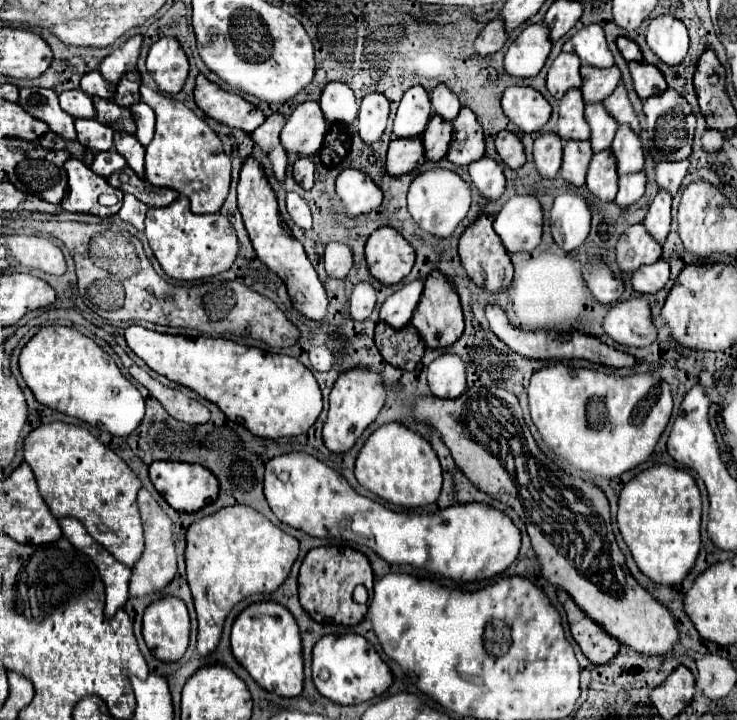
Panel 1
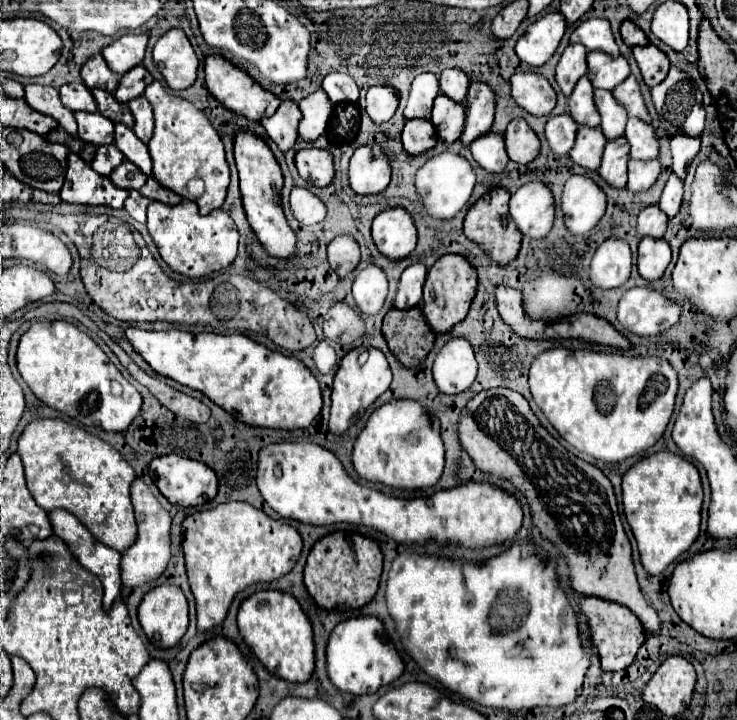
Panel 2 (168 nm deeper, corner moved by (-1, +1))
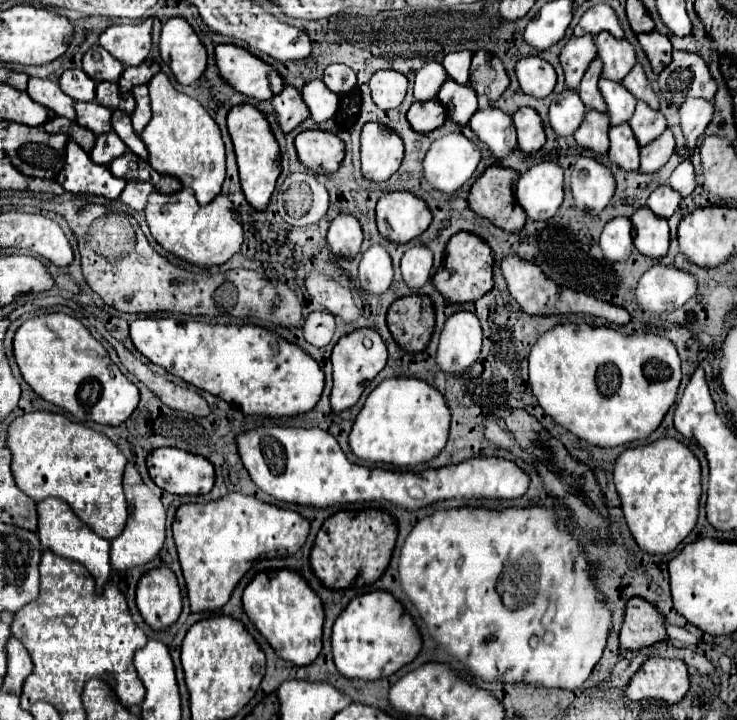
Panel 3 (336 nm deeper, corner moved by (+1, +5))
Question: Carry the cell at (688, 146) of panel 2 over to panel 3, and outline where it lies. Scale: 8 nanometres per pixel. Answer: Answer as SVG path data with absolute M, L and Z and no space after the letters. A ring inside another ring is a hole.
M686 98L686 102L680 106L680 126L686 138L688 152L694 152L696 138L704 132L704 128L712 120L712 112L714 112L714 102Z

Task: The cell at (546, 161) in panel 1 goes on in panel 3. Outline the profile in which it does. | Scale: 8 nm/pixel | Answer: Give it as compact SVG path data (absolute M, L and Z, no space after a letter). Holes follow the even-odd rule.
M564 90L558 94L548 110L550 126L558 136L572 136L578 130L584 114L586 106L582 106L582 100L574 90Z

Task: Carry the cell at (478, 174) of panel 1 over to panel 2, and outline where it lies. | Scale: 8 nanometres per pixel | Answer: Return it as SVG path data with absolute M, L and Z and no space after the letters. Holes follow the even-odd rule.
M490 130L490 134L476 138L470 150L474 160L488 172L502 172L510 160L504 146L504 134L496 134L494 130Z

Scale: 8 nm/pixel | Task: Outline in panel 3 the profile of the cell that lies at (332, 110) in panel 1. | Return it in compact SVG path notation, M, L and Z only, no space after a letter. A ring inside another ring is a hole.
M330 64L324 70L324 84L336 92L336 94L346 94L356 86L356 74L344 64Z

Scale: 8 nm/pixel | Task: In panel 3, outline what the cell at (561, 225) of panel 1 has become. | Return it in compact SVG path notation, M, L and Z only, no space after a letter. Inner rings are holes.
M580 156L570 178L570 190L574 206L578 210L598 214L606 208L614 194L614 178L606 166L594 158Z

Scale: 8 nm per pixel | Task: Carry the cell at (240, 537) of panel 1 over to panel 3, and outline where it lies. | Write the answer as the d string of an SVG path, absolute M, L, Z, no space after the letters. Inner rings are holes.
M234 492L234 494L226 494L226 498L220 498L208 504L182 504L176 510L172 530L174 530L174 542L178 548L182 572L188 586L192 612L214 612L214 610L220 610L230 600L232 590L236 588L240 578L248 572L254 560L268 558L270 554L288 556L298 552L306 542L306 536L310 532L310 522L304 520L294 510L282 510L272 504L260 502L254 496L244 496Z

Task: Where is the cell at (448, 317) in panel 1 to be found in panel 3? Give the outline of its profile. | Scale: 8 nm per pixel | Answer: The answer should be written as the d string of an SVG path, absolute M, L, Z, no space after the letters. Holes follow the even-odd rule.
M454 234L446 246L446 256L442 268L434 274L434 288L444 296L450 304L464 304L474 302L476 298L484 296L492 288L492 250L486 248L478 236L472 234Z

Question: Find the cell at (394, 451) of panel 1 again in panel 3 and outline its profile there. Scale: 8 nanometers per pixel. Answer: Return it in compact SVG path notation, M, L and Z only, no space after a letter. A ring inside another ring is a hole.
M388 378L366 398L350 432L350 448L356 458L366 462L414 468L440 454L448 440L448 428L450 410L438 390L414 378Z

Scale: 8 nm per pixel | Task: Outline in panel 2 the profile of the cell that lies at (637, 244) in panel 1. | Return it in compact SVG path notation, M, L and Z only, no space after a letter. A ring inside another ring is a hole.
M658 204L646 206L640 214L638 214L638 236L652 236L652 238L660 238L664 236L668 226L668 216L658 208Z

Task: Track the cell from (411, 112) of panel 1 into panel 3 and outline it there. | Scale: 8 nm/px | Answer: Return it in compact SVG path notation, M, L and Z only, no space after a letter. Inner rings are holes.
M438 62L426 64L416 74L416 80L414 80L414 100L416 102L434 100L444 80L446 80L446 70L442 70L442 64L438 64Z

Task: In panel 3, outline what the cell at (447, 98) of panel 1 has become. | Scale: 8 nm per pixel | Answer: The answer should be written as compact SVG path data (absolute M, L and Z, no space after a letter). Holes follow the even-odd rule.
M450 52L446 54L442 66L448 74L448 78L452 78L454 82L466 86L468 80L470 80L470 60L472 60L472 54L470 52Z

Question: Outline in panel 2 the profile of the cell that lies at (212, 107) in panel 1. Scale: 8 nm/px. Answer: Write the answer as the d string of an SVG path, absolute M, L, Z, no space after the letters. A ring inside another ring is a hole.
M210 54L206 56L206 86L210 90L212 96L216 96L226 108L230 108L236 114L242 114L250 120L262 120L266 116L272 116L276 112L276 108L280 106L280 98L276 94L272 94L270 90L264 90L248 72L244 72L242 68L230 64L226 58Z

